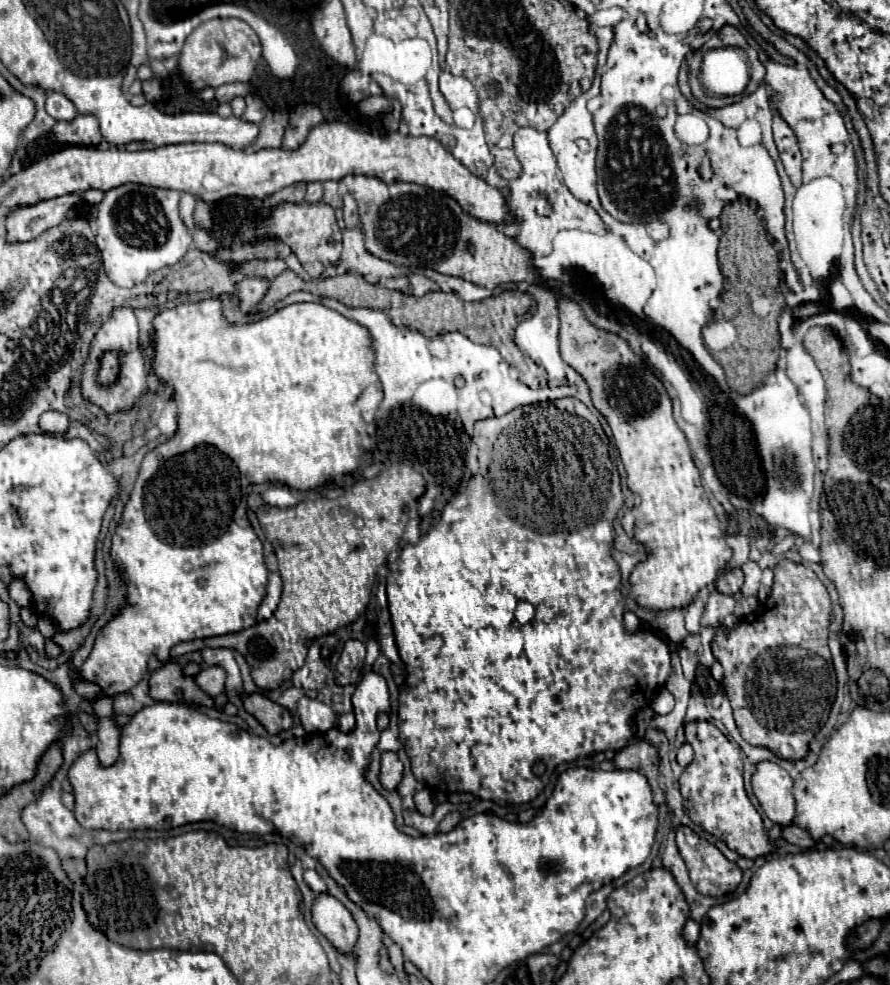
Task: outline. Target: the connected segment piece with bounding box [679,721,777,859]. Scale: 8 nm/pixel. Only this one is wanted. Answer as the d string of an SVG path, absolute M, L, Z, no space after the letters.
M693 721L685 725L687 743L693 747L695 755L691 765L683 771L679 785L683 803L695 825L715 835L735 853L745 859L769 857L777 851L777 843L767 835L763 819L749 801L743 787L743 759L737 747L709 721Z

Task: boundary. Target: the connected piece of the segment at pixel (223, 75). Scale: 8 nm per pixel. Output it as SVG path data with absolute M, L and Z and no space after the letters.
M211 19L187 37L179 55L179 69L191 81L193 89L201 91L205 87L219 87L231 81L249 81L255 71L253 55L261 55L261 43L245 21Z

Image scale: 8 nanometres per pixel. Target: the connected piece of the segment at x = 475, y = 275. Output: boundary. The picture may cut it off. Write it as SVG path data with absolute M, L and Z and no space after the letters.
M347 175L343 183L359 203L365 245L377 257L395 265L429 267L487 289L495 289L501 283L541 283L525 247L497 231L495 225L467 215L447 193L413 183L387 185L377 177L363 175Z

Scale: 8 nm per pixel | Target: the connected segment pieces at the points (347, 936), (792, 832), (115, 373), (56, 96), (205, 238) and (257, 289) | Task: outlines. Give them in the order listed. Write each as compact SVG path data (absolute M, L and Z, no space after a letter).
M317 895L313 903L313 923L339 953L351 955L359 939L359 927L341 901L331 895Z
M791 825L791 827L785 827L783 829L783 839L791 845L797 845L799 849L813 849L817 845L817 841L801 827L797 825Z
M105 351L99 359L99 369L97 369L97 383L99 385L113 385L119 377L121 371L121 359L119 353L115 351Z
M49 93L45 107L47 113L57 121L71 121L77 115L77 107L63 93Z
M195 231L193 233L193 243L195 243L197 249L201 249L201 251L205 251L209 255L213 255L217 251L217 247L219 247L217 241L215 241L215 237L209 235L207 231Z
M265 277L241 279L237 285L237 297L241 301L241 311L245 311L245 313L257 311L257 305L265 297L267 289L269 289L269 279L265 279Z

